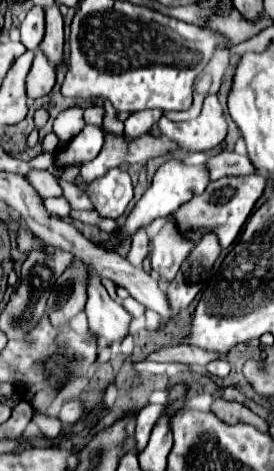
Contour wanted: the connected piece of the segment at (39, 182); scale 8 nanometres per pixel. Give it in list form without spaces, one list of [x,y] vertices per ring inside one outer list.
[[[30,171],[26,177],[28,177],[28,181],[32,183],[32,187],[34,187],[44,199],[62,195],[62,189],[60,189],[60,185],[58,185],[58,181],[56,181],[56,177],[54,177],[52,173],[48,173],[48,171]]]

